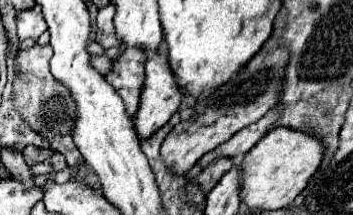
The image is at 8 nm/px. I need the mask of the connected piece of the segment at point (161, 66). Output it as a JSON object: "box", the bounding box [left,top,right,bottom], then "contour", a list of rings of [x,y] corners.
{"box":[134,41,184,139],"contour":[[[162,41],[162,45],[146,61],[146,81],[144,81],[138,113],[134,117],[136,133],[138,133],[140,139],[150,137],[156,129],[160,129],[164,123],[168,123],[168,119],[172,117],[172,113],[176,113],[176,109],[178,109],[178,105],[180,105],[182,97],[184,97],[182,87],[178,87],[178,81],[174,79],[174,71],[170,71],[170,65],[168,65],[164,49],[166,49],[166,43]]]}

